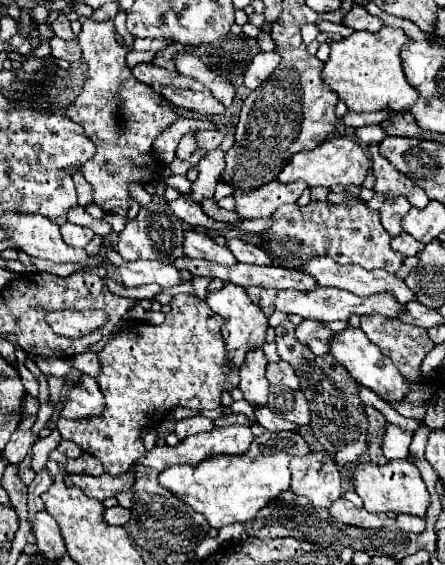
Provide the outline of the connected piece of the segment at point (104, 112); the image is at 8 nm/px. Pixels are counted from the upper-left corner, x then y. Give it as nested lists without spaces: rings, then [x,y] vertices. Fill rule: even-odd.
[[[80,18],[82,32],[78,36],[82,46],[82,58],[88,64],[88,80],[82,94],[76,98],[70,110],[70,118],[78,122],[88,138],[96,142],[96,156],[88,160],[84,166],[74,168],[84,174],[84,178],[92,184],[94,202],[108,214],[126,216],[128,212],[128,184],[148,184],[158,180],[162,174],[164,164],[160,164],[154,156],[152,142],[154,138],[178,120],[178,114],[170,104],[158,98],[150,86],[138,82],[132,70],[126,64],[126,46],[118,43],[114,24],[108,22],[94,22],[90,18]],[[122,126],[126,132],[122,134]]]

